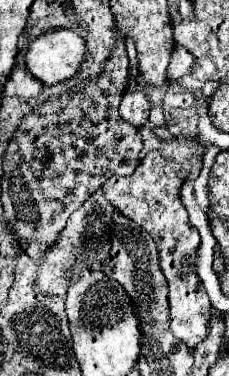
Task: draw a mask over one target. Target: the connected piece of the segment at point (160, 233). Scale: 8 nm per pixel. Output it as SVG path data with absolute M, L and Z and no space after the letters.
M150 151L136 171L128 177L112 175L104 185L104 197L126 217L130 217L136 225L140 225L158 245L160 251L160 265L168 279L170 287L170 315L172 323L170 329L182 343L186 343L192 351L198 345L198 341L208 337L208 323L212 317L212 307L206 295L206 289L198 283L198 277L190 273L186 267L190 253L200 245L198 229L190 225L188 211L184 209L180 201L180 183L184 181L184 175L180 173L180 165L168 161L162 157L160 151Z

